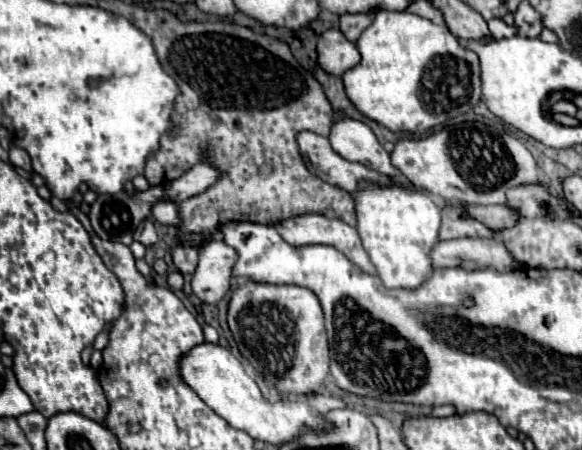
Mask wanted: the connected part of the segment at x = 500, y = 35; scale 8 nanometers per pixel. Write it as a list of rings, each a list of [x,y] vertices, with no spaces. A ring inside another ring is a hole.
[[[490,19],[488,21],[488,29],[490,29],[490,35],[494,39],[504,39],[504,37],[512,37],[516,33],[516,27],[514,25],[506,25],[504,21],[500,19]]]

